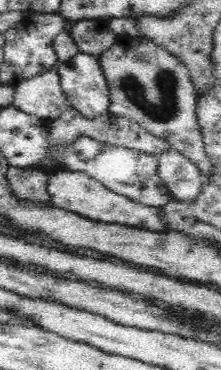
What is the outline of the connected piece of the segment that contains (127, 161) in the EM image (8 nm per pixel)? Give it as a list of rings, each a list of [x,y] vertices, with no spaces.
[[[86,137],[76,140],[76,144],[73,144],[67,151],[65,149],[65,152],[67,152],[67,158],[63,160],[64,171],[87,172],[109,190],[126,196],[139,204],[163,207],[174,200],[172,190],[164,185],[164,180],[159,175],[159,156],[124,147],[109,146]]]

